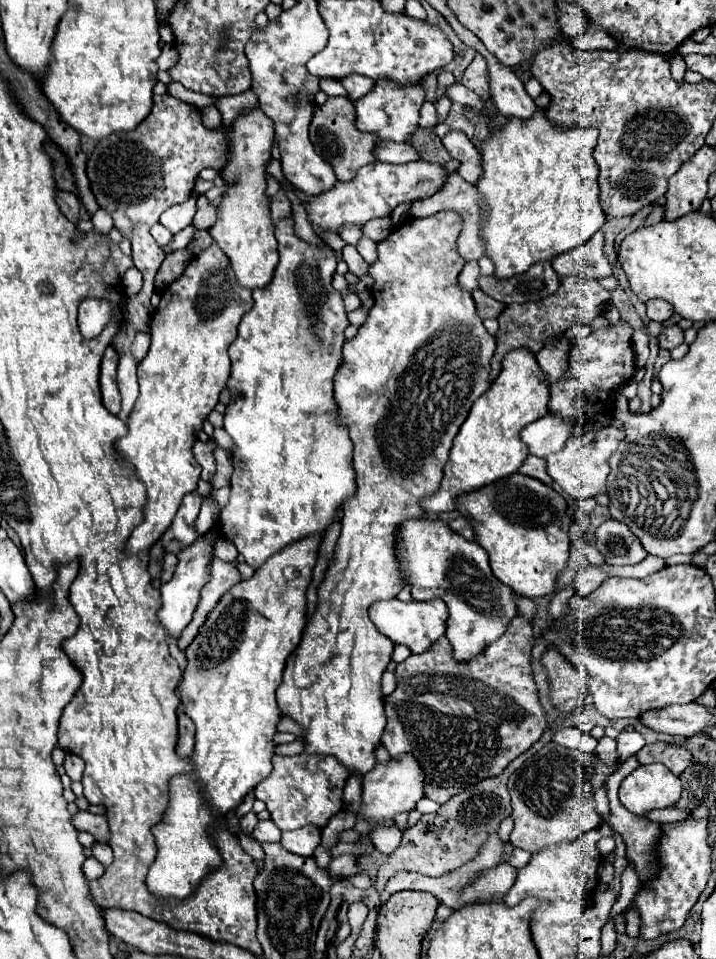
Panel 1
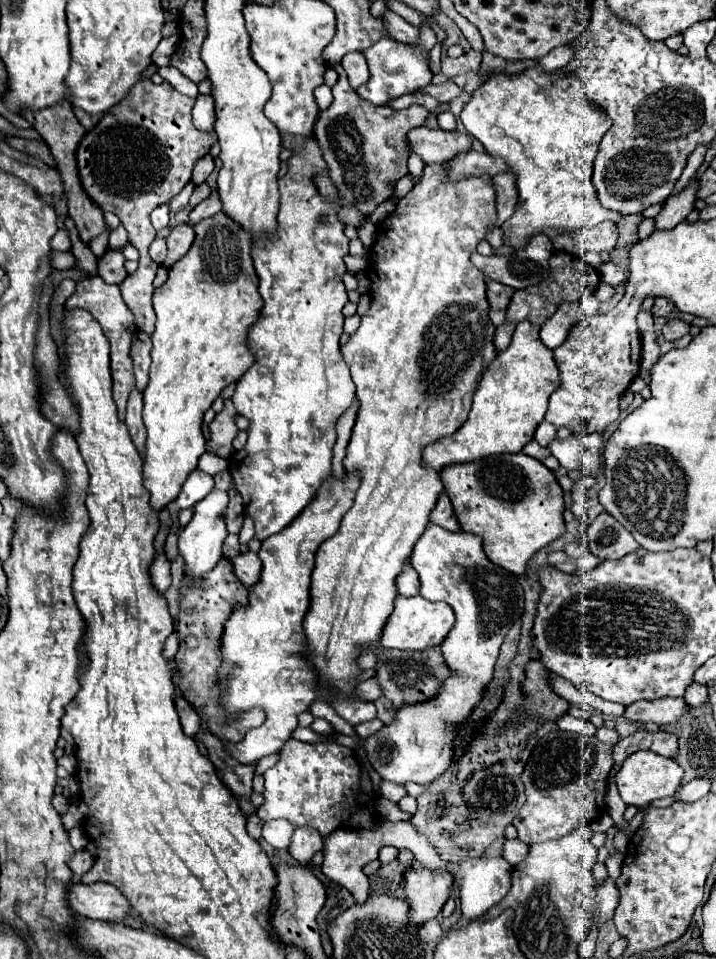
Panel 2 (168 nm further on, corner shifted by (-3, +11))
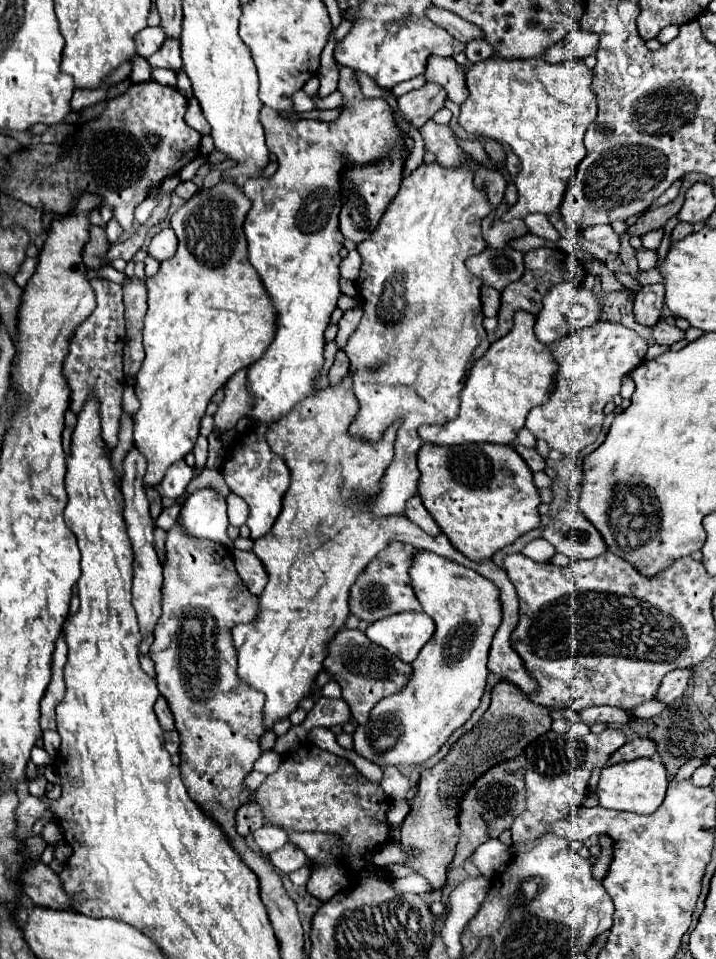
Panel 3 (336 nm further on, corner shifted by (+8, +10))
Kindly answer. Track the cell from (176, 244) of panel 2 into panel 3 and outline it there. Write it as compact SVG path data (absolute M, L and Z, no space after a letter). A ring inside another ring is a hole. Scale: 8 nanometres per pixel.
M171 227L161 229L149 243L149 255L155 257L157 261L165 261L173 257L175 251L177 251L177 237Z

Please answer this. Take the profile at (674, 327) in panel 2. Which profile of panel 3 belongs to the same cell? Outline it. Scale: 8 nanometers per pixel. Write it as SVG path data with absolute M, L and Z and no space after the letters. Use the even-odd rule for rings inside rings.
M659 321L657 327L653 327L653 337L659 345L673 345L673 343L685 339L685 333L667 321Z

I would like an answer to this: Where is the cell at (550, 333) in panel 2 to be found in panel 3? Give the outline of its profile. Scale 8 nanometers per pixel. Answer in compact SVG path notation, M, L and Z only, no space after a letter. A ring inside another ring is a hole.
M563 281L547 291L547 295L543 299L543 307L535 321L535 335L541 343L551 345L559 339L569 337L573 331L579 331L587 325L595 325L601 319L601 311L603 311L603 303L599 301L599 297L593 291L585 289L583 285Z

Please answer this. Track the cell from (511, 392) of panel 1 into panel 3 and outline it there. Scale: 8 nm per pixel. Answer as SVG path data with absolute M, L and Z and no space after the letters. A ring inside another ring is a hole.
M517 311L513 329L491 343L487 353L473 365L467 385L461 393L459 415L445 425L421 425L419 437L435 445L461 445L461 443L513 443L517 431L525 425L527 413L545 403L551 395L557 361L551 349L543 345L535 333L535 315Z

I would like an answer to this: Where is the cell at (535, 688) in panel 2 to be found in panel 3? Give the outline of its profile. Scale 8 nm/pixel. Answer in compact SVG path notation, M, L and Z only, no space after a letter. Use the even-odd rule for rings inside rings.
M497 683L491 691L491 705L481 717L481 721L465 733L451 751L435 767L423 769L417 785L417 793L409 801L411 811L405 817L399 833L401 845L413 845L417 849L415 859L407 865L419 871L433 889L445 887L445 871L455 855L455 845L459 841L459 821L457 811L467 789L491 767L503 763L505 759L519 757L529 743L551 729L551 717L547 707L537 707L511 683Z

